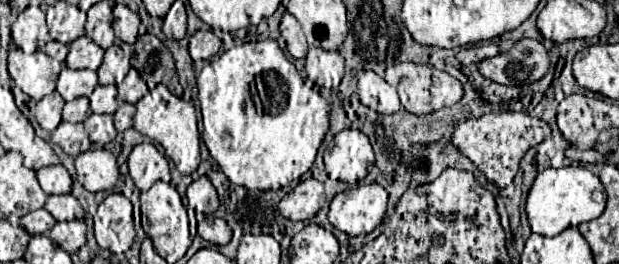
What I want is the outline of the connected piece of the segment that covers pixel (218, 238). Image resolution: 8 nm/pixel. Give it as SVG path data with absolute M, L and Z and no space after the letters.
M207 217L198 223L197 233L212 245L226 245L232 238L232 229L222 217Z

